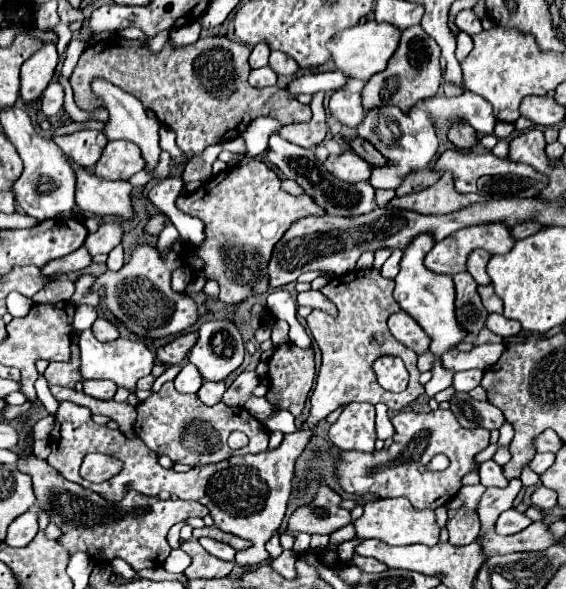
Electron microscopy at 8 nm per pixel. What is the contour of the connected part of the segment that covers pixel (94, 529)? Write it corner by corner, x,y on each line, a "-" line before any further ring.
27,431
25,445
19,449
17,469
31,475
33,491
37,497
35,505
41,511
47,511
49,519
61,527
63,535
57,539
57,543
61,543
69,555
83,551
97,563
111,563
115,557
119,557
127,561
135,571
145,567
161,567
165,557
171,553
171,547
165,539
171,525
191,517
205,517
209,513
207,507
197,501
163,501
159,497
145,497
133,489
129,489
121,501
109,501
77,483
67,481
57,469
49,467
45,459
35,457
31,445
33,435

